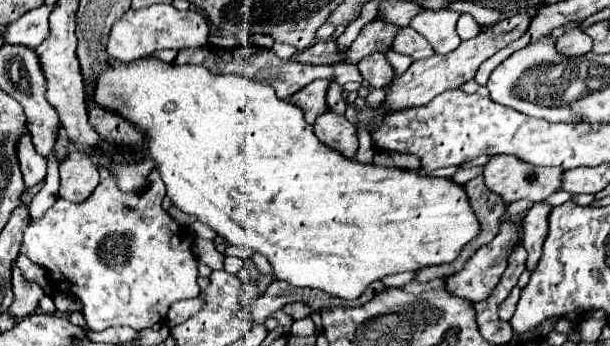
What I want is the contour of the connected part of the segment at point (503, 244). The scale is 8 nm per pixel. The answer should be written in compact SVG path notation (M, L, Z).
M504 222L500 226L500 232L496 234L496 238L492 240L492 244L486 244L484 248L480 248L470 260L468 264L464 264L464 268L460 272L454 272L452 276L446 276L444 282L446 282L446 290L458 298L464 298L464 300L470 300L470 302L478 302L478 300L484 300L490 296L490 290L500 282L500 276L506 268L506 260L508 260L508 254L512 252L512 244L518 244L520 240L520 226L518 224L508 224Z

